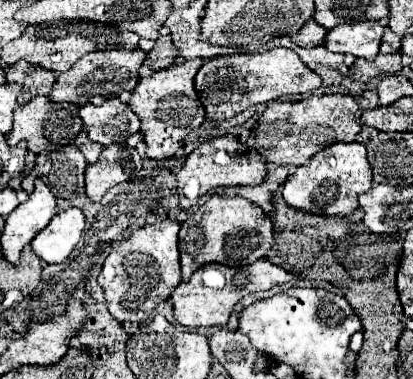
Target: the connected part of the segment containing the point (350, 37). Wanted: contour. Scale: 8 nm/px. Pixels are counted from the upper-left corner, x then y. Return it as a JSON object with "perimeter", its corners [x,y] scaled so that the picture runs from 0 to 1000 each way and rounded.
{"perimeter":[[[877,55],[818,66],[794,82],[789,124],[809,140],[847,140],[857,150],[906,156],[920,135],[930,71],[915,55]]]}

